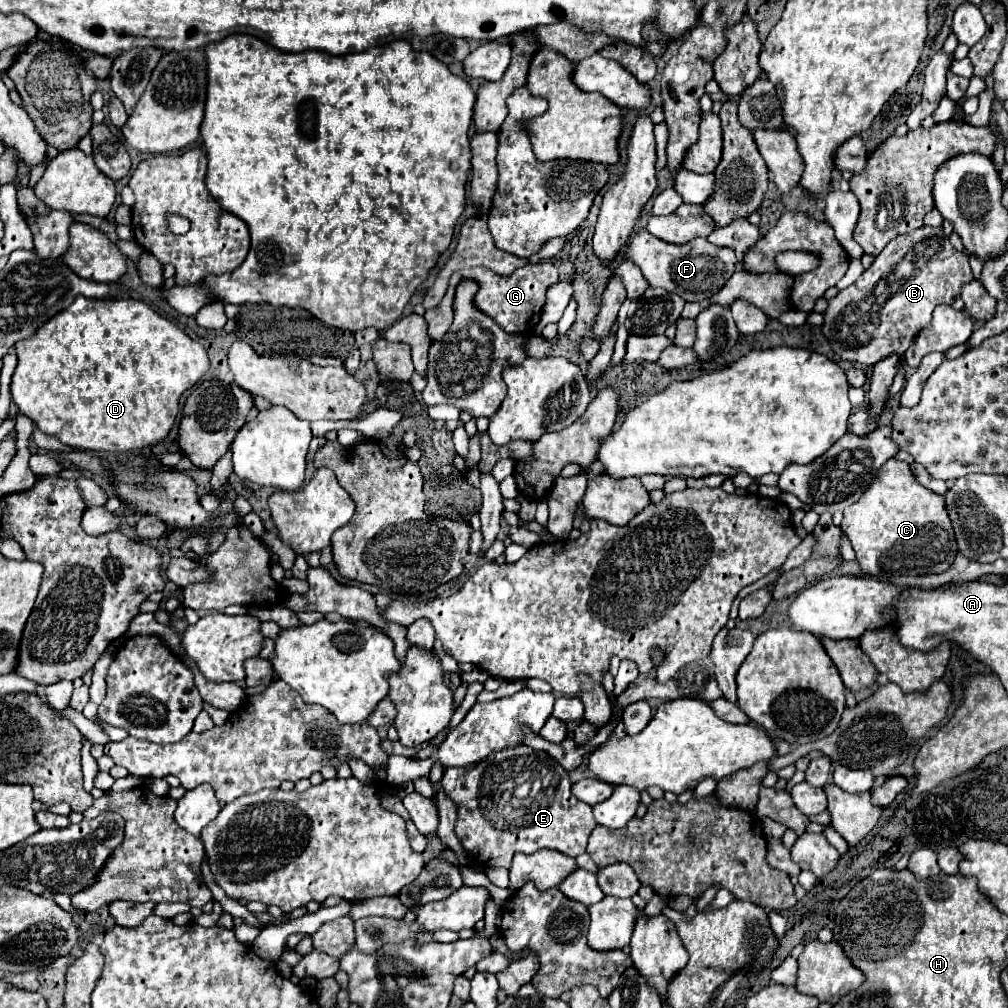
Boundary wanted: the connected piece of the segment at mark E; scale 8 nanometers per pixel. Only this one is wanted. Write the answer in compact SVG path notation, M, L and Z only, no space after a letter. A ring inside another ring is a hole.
M528 746L492 752L492 760L484 758L470 766L444 768L440 784L446 796L458 806L456 836L462 846L486 866L510 868L516 852L536 852L540 848L578 856L586 852L588 836L596 826L592 808L578 802L578 798L570 792L572 784L568 780L568 772L546 752L538 752ZM538 770L540 794L532 794L528 798L514 796L514 790L526 780L532 782Z

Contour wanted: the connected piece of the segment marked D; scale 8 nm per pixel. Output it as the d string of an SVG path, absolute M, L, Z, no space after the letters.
M76 296L72 306L50 318L30 338L14 344L18 366L12 376L12 400L38 430L72 448L128 452L166 438L180 396L208 370L206 350L170 320L136 298Z

